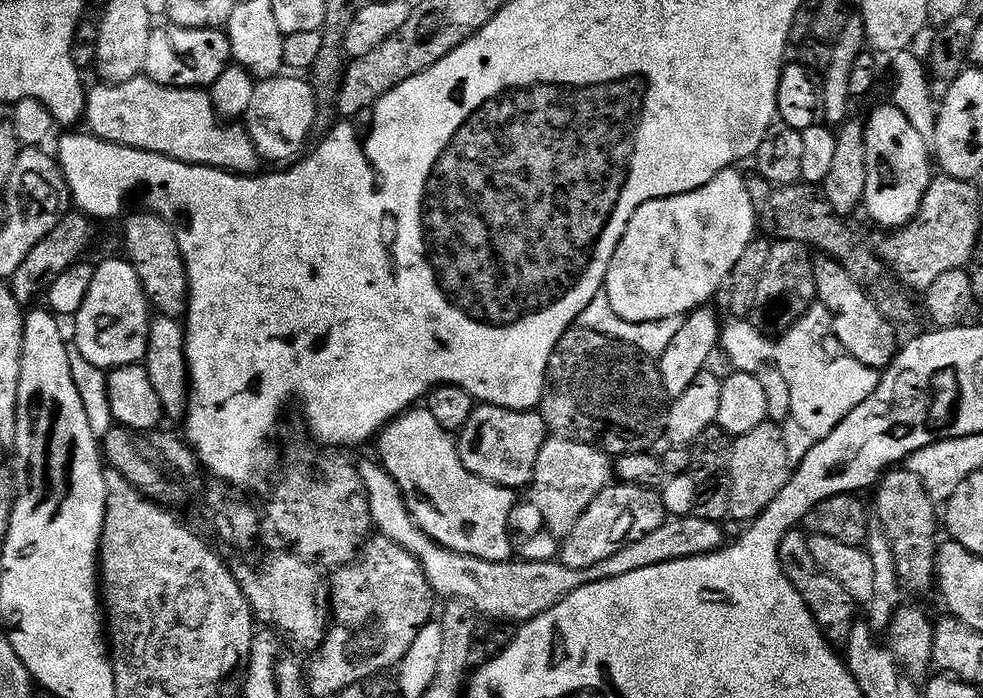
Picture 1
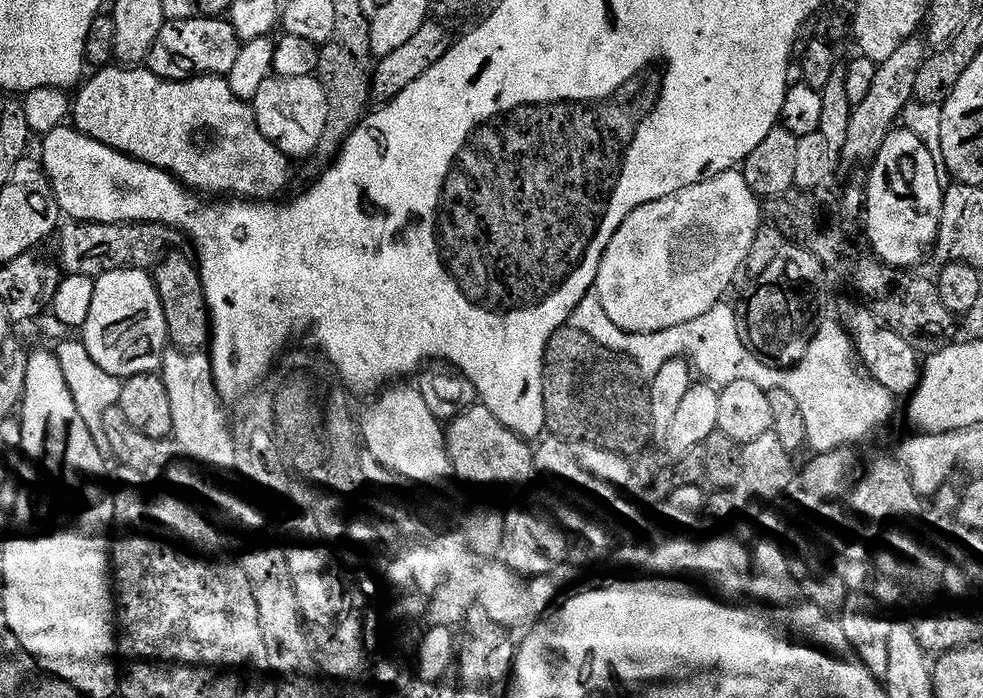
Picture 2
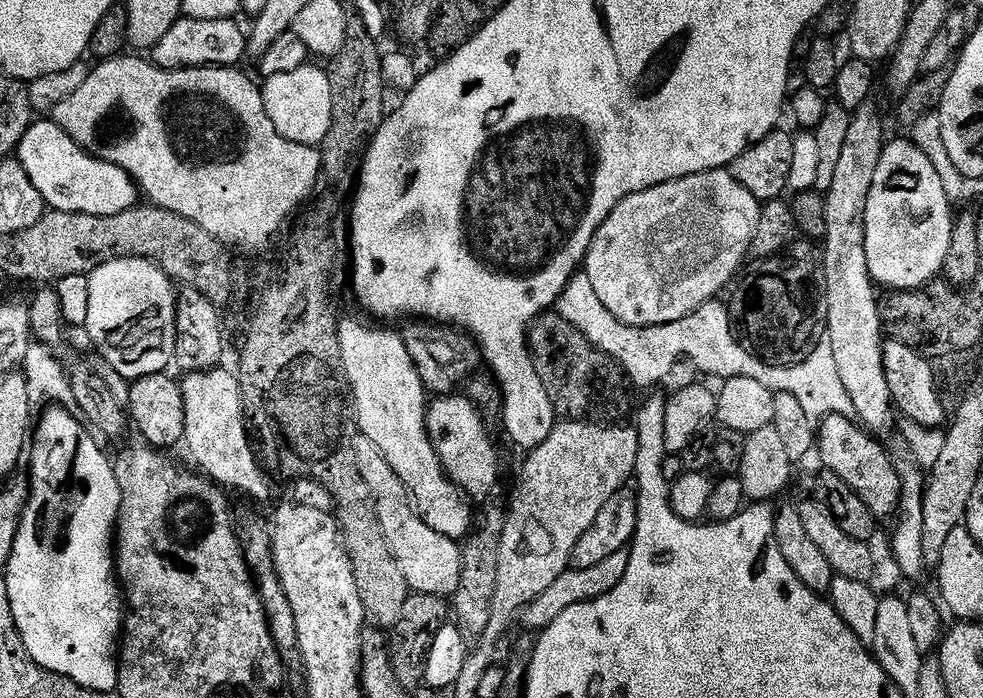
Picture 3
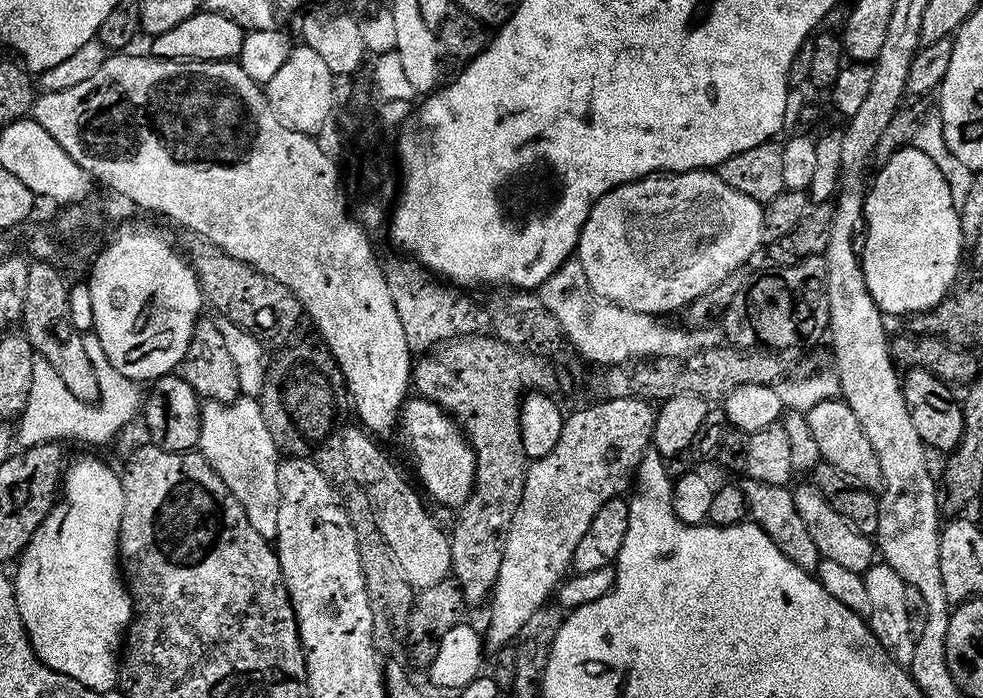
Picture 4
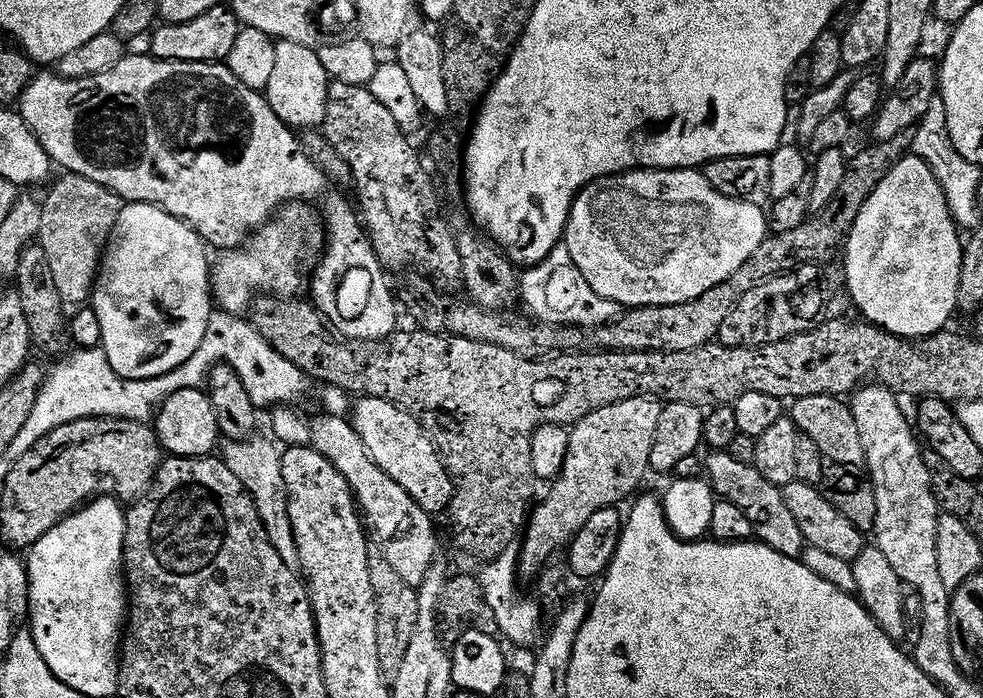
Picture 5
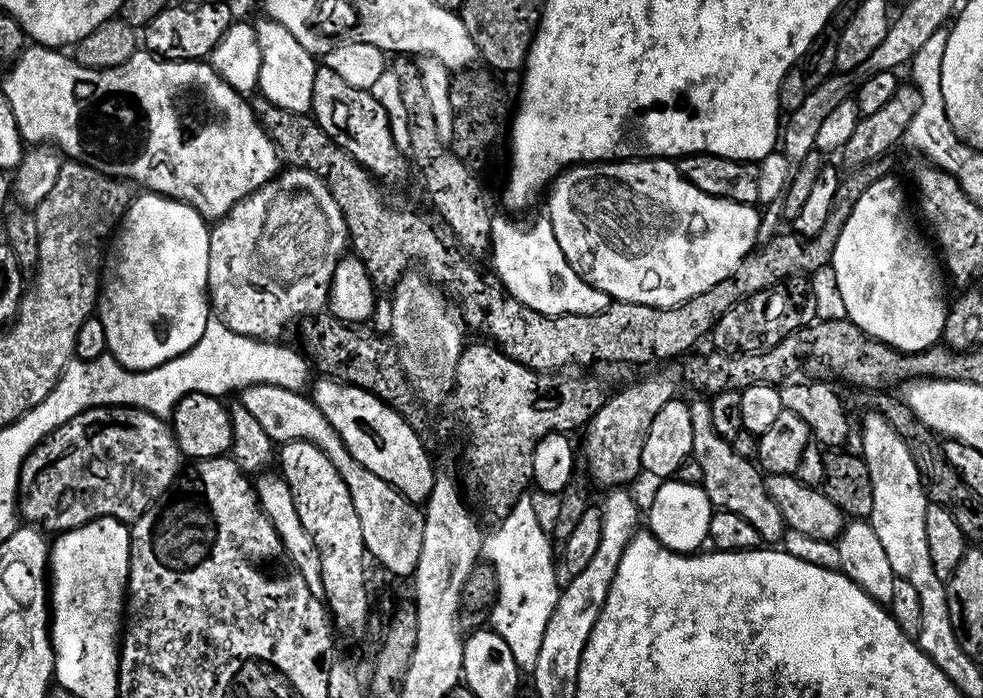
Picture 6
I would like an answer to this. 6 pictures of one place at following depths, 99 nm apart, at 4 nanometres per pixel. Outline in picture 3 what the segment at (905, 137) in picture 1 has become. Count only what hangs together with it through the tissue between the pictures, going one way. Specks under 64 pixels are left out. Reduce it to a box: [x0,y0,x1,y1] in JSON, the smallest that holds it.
[866,139,953,269]

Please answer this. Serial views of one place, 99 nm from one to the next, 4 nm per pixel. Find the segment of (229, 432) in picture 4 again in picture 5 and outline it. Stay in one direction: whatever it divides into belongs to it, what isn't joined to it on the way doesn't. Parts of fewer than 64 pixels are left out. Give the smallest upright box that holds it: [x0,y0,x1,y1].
[222,439,298,568]

